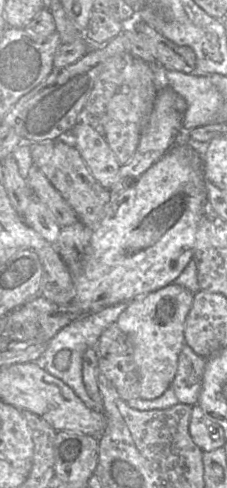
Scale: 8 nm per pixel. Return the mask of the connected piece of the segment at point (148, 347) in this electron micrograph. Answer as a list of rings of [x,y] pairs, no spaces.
[[[171,284],[130,301],[114,323],[126,334],[134,348],[134,360],[140,376],[140,396],[146,400],[159,398],[171,387],[180,351],[185,345],[184,326],[193,304],[193,293]]]

